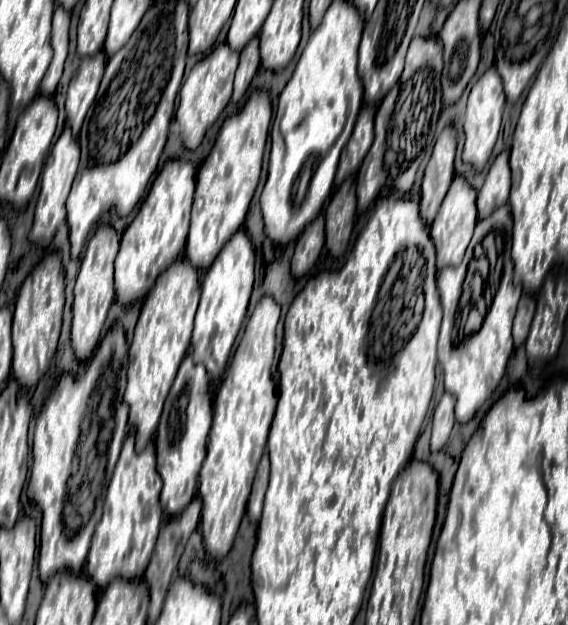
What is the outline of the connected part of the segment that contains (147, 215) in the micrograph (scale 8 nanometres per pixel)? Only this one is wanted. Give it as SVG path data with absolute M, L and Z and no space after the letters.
M167 160L151 184L147 198L143 200L137 216L125 228L121 236L119 254L115 258L115 292L123 304L131 304L145 298L155 278L181 254L187 230L189 212L195 190L195 168L183 160Z

